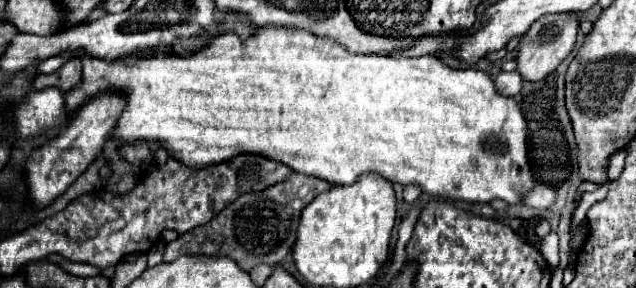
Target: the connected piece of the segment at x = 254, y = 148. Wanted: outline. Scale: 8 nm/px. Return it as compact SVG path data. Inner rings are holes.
M261 27L255 37L251 37L247 43L241 43L237 35L227 33L211 41L207 47L199 49L193 55L183 55L177 57L173 53L155 53L141 57L139 63L135 65L123 65L123 63L107 63L107 61L97 61L95 57L87 57L83 53L77 53L77 57L83 59L83 83L67 93L67 109L73 111L85 99L97 95L103 89L121 89L127 95L127 107L123 109L119 123L113 131L115 137L135 143L137 139L143 141L155 141L159 139L171 155L175 155L179 161L191 167L207 167L215 165L221 161L227 161L239 153L257 153L265 155L269 159L281 161L289 165L295 173L305 173L313 175L319 179L325 179L333 185L351 185L353 181L359 179L359 175L365 173L377 173L385 177L391 183L399 183L403 187L407 185L417 185L421 187L423 193L429 197L443 197L447 201L469 201L469 203L479 203L487 205L495 199L501 199L509 205L523 205L523 199L527 193L531 193L537 185L533 167L529 163L527 155L527 119L523 117L523 111L519 109L519 103L513 97L503 97L497 93L493 79L479 69L453 69L445 65L439 57L435 55L425 55L425 57L405 57L405 59L393 59L389 55L353 55L343 49L343 45L331 41L331 39L319 39L311 35L309 31L297 31L297 29L279 29L279 27ZM371 77L383 77L383 85L375 85L371 89Z

